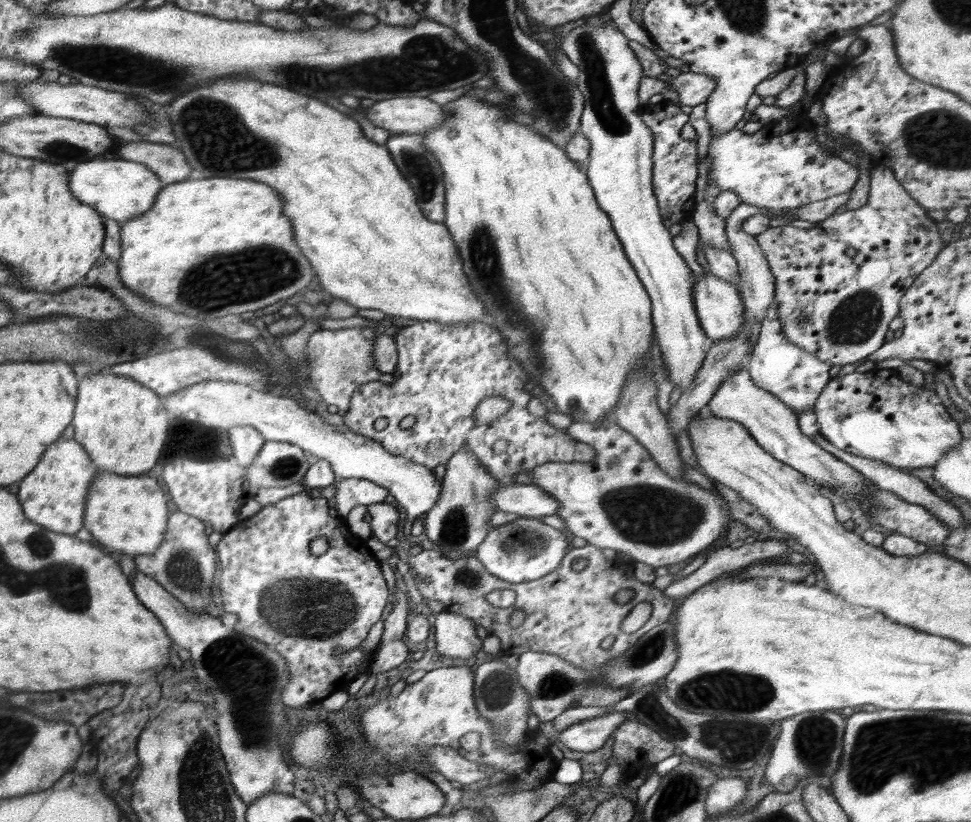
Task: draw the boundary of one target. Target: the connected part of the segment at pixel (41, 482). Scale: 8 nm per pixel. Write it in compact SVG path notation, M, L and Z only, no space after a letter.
M61 437L42 455L41 462L26 480L18 486L18 501L21 502L25 515L36 524L41 524L64 534L76 534L84 524L84 508L89 489L97 478L100 469L93 463L92 457L83 445L74 438Z

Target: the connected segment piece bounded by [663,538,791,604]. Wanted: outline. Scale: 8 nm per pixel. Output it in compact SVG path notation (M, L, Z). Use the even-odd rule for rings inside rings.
M768 539L763 541L754 541L750 544L744 544L738 548L731 548L724 546L721 549L716 549L713 553L707 555L707 559L704 561L702 566L697 570L694 570L690 575L681 577L672 582L667 588L665 588L664 595L668 597L674 597L674 601L678 604L684 599L682 596L688 596L692 594L696 588L700 588L702 585L722 576L725 572L736 572L738 570L746 568L748 565L758 563L759 561L766 559L778 558L785 560L784 556L788 554L788 550L791 550L791 545L784 540Z

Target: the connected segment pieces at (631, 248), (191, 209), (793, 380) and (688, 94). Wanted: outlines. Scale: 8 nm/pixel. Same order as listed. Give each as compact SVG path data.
M588 23L572 29L562 42L566 56L578 66L576 86L584 97L584 108L580 131L590 143L588 182L593 188L598 206L610 217L612 228L618 235L622 248L638 278L651 298L651 315L655 338L659 340L663 363L669 371L669 380L679 388L692 385L706 354L703 343L707 336L702 330L694 305L694 284L696 275L673 245L673 236L662 222L659 206L653 191L653 146L654 134L639 116L642 103L637 95L640 80L644 78L642 64L628 47L628 38L618 29L616 23L593 26Z
M188 178L185 181L165 185L149 212L136 216L120 226L120 260L118 260L118 272L124 287L134 291L134 293L154 301L161 307L166 307L170 311L196 317L197 319L214 319L227 314L242 314L242 312L252 312L266 308L270 304L288 300L292 296L302 292L310 282L316 277L316 273L310 265L310 261L304 253L298 250L298 245L294 246L294 230L292 230L292 220L288 216L282 216L282 206L284 200L282 196L270 188L268 184L260 184L254 180L232 180L232 178Z
M774 298L766 309L759 338L746 368L754 384L770 395L776 396L788 408L792 408L795 414L800 415L813 408L822 390L828 385L831 380L829 370L832 365L819 360L817 356L811 355L787 339L782 330L782 321L778 319L778 301Z
M690 71L673 73L673 77L668 80L668 88L676 92L679 105L689 110L705 102L710 93L716 88L716 79Z

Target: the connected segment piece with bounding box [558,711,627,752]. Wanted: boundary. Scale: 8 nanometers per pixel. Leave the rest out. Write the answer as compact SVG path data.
M626 711L606 712L604 716L586 719L560 732L558 740L568 750L592 752L601 748L612 733L626 721Z

